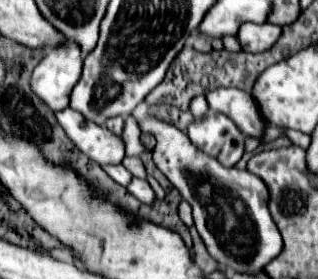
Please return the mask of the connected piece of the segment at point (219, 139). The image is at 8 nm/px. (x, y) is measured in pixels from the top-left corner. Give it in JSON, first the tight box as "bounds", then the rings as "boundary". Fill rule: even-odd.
{"bounds":[187,110,245,166],"boundary":[[[209,110],[205,118],[195,120],[187,128],[187,136],[199,150],[217,158],[223,166],[235,166],[243,156],[245,136],[225,114]]]}

